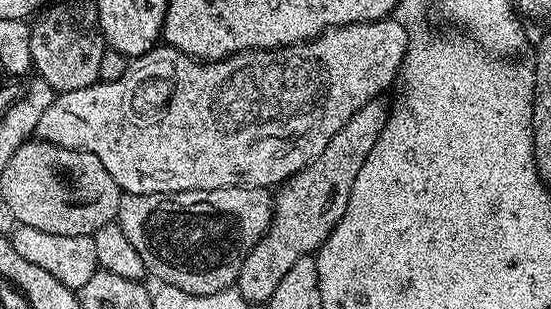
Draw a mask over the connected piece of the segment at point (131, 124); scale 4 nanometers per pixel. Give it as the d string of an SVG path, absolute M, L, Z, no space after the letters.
M397 18L378 19L375 23L353 23L343 27L333 27L323 35L305 43L294 43L291 47L276 47L261 51L238 51L235 55L227 55L225 59L202 62L190 55L178 51L169 45L156 45L146 54L131 58L126 64L124 77L116 81L101 81L88 88L76 89L74 92L59 94L44 109L44 117L40 117L36 135L41 142L54 143L57 147L70 147L74 151L87 151L100 157L100 165L112 173L116 185L128 195L151 195L152 193L172 193L173 191L211 191L225 187L260 187L274 189L291 179L300 169L307 167L324 149L328 149L328 141L336 137L336 133L356 112L368 101L379 98L378 91L386 91L390 82L399 78L402 59L406 56L408 36L404 24Z

